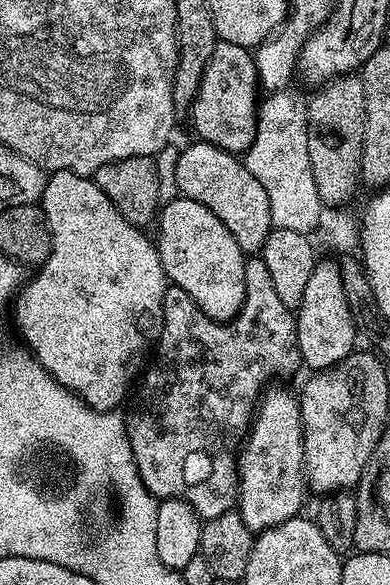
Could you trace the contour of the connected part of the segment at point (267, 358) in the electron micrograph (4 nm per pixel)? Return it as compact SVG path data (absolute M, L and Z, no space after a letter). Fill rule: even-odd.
M250 256L245 262L245 302L232 321L213 321L198 307L195 299L191 299L191 295L187 295L187 291L183 291L178 285L166 284L165 294L163 295L161 335L157 338L151 364L144 370L143 376L140 378L139 386L141 385L141 390L137 393L137 402L134 403L133 410L127 413L125 422L125 430L129 436L137 470L150 495L158 499L181 498L205 521L215 519L215 515L230 512L237 503L237 454L245 440L245 434L249 432L249 426L260 402L261 394L272 382L269 381L272 377L289 377L297 368L300 370L302 365L301 352L297 346L297 318L294 310L289 309L279 300L279 294L276 293L271 275L267 271L267 263L263 263L260 256Z

